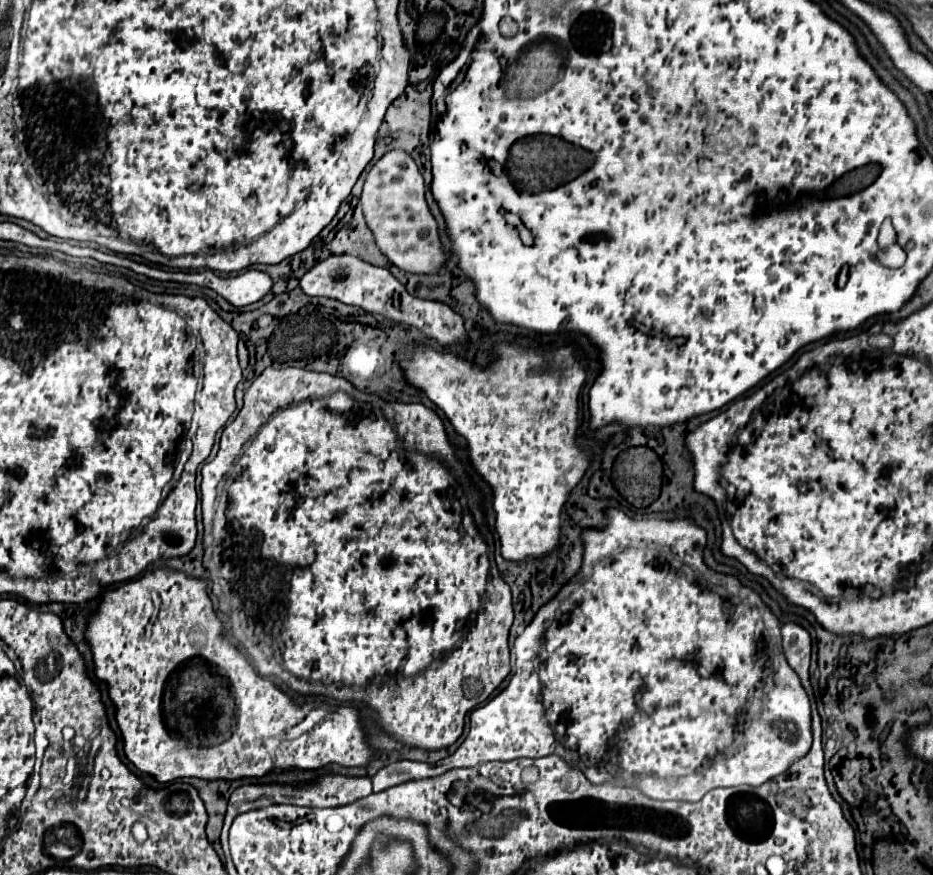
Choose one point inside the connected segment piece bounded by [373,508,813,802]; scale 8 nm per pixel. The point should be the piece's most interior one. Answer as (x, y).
(665, 714)

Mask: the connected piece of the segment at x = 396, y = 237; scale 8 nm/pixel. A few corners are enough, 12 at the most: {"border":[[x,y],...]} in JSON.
{"border":[[415,160],[373,164],[361,194],[377,248],[401,270],[445,262]]}

